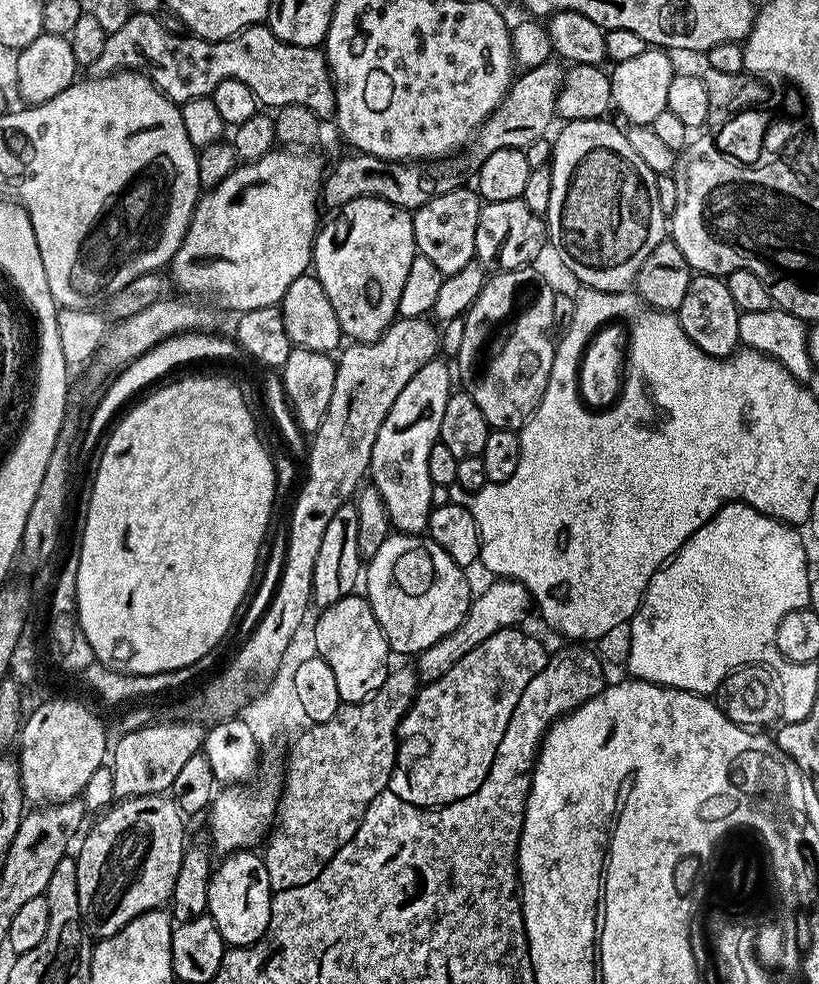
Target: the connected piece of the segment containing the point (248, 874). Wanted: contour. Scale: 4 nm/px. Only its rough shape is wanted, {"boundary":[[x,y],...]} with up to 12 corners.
{"boundary":[[263,855],[215,865],[207,915],[225,945],[251,946],[274,895]]}

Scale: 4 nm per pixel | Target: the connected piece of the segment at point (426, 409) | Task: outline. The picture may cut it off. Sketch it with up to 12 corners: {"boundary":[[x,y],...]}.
{"boundary":[[443,358],[402,386],[374,438],[370,484],[391,527],[423,533],[430,450],[454,372]]}

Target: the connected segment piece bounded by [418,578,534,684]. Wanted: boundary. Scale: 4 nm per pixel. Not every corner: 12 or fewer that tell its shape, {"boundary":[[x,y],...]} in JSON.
{"boundary":[[493,579],[463,622],[419,653],[434,682],[480,643],[522,624],[534,601],[517,580]]}

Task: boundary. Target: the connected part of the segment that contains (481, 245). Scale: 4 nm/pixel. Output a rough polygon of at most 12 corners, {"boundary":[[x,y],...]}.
{"boundary":[[523,199],[488,202],[476,260],[493,273],[531,265],[545,221]]}

